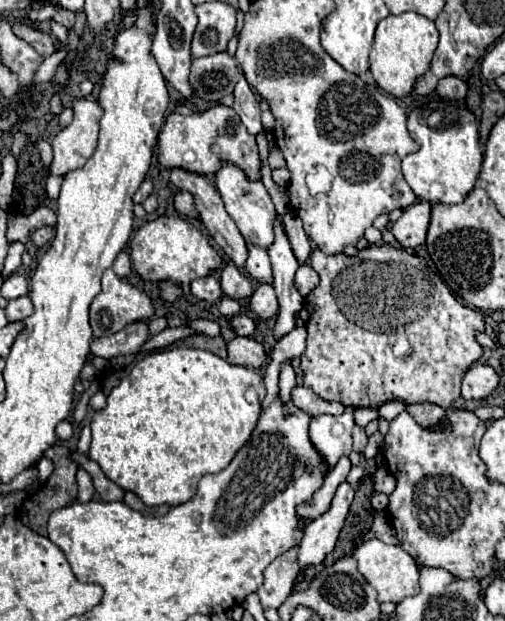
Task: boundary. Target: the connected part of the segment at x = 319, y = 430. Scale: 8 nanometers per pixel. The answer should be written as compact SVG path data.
M346 408L344 414L332 416L332 420L312 420L310 440L316 450L326 458L326 464L336 466L340 456L352 452L352 428L354 428L354 408Z

